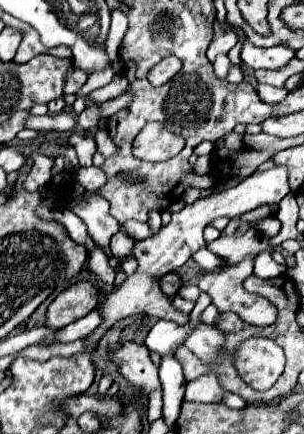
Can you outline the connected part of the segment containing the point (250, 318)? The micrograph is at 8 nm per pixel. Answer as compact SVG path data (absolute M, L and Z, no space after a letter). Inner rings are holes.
M246 256L240 264L232 266L232 264L224 264L220 272L210 272L210 274L202 274L200 282L198 282L198 288L202 292L206 292L210 298L212 298L212 304L220 310L220 312L234 312L238 314L242 320L250 322L250 324L256 324L256 326L268 326L276 320L276 308L269 300L264 300L264 297L256 294L246 292L242 288L242 278L246 278L250 272L252 272L252 258L254 256ZM272 312L274 312L274 318L272 318Z

